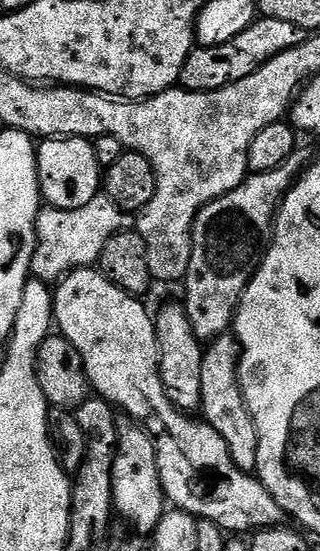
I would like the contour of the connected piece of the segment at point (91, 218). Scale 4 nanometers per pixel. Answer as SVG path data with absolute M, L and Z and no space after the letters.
M103 192L97 194L95 200L83 204L83 208L60 210L46 205L37 213L37 247L33 253L32 277L40 282L56 284L72 270L96 267L107 240L119 232L134 229L134 226L134 215L119 208L119 204Z

